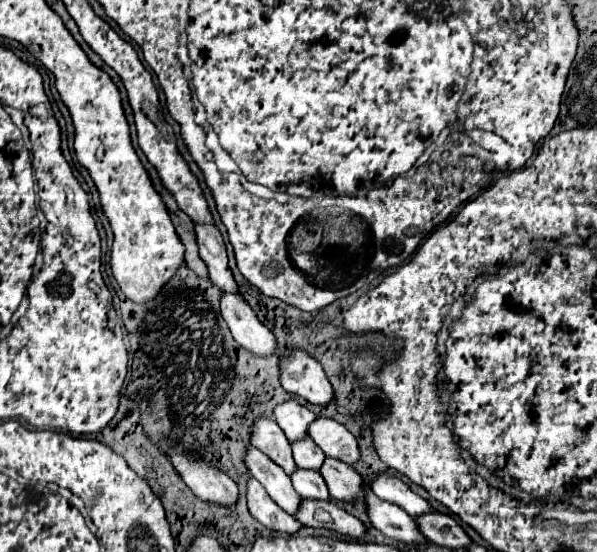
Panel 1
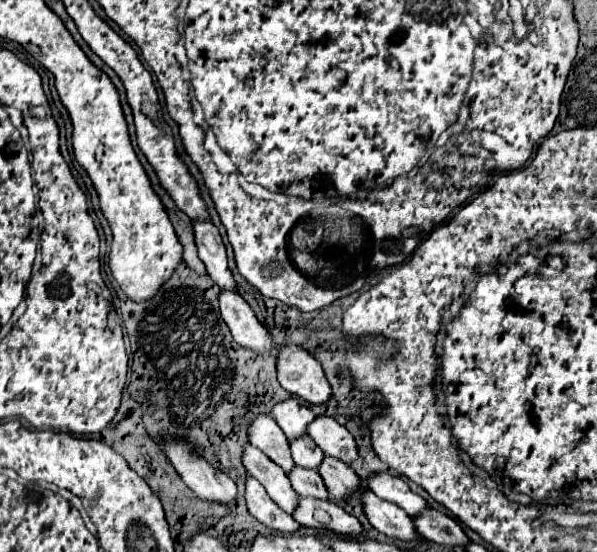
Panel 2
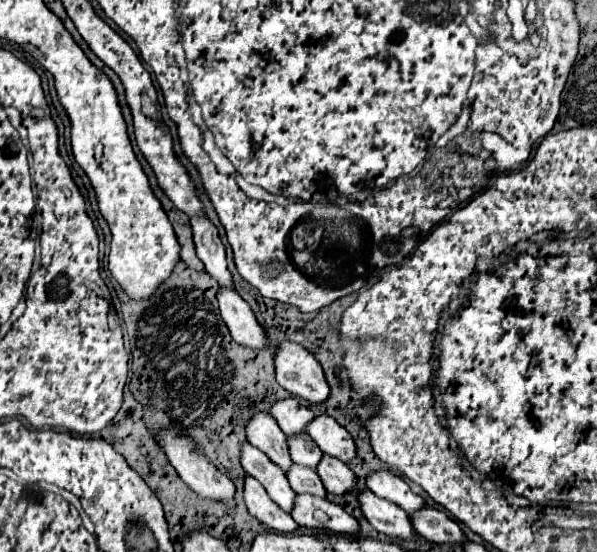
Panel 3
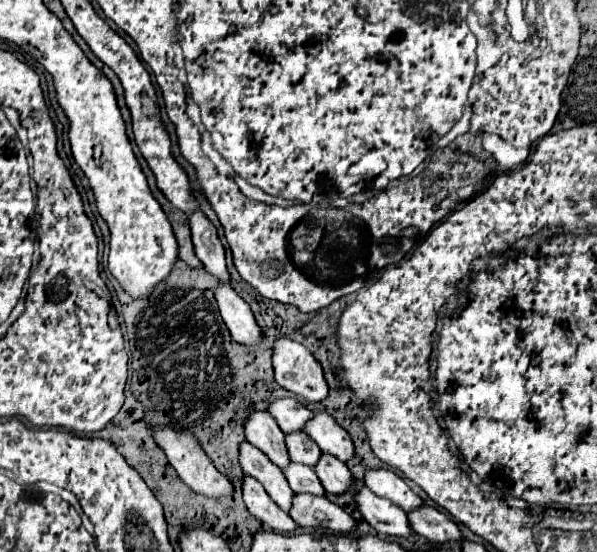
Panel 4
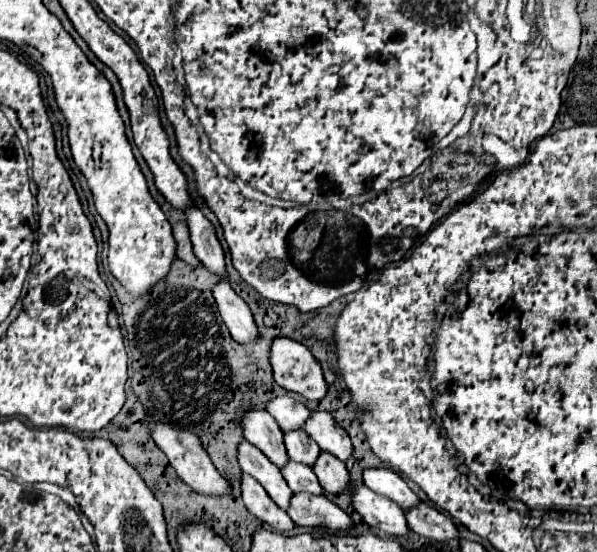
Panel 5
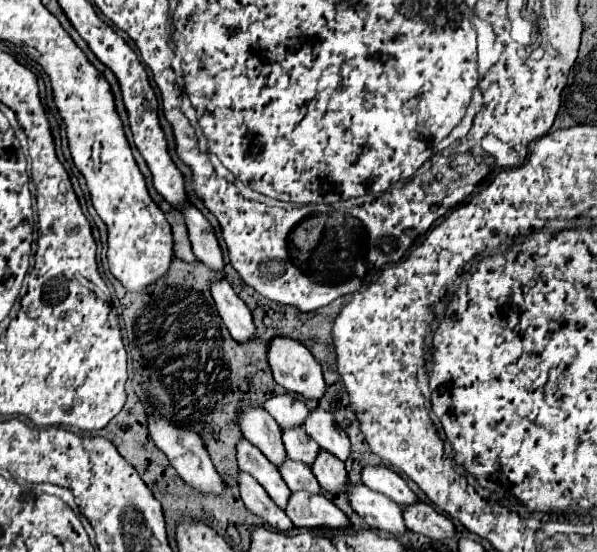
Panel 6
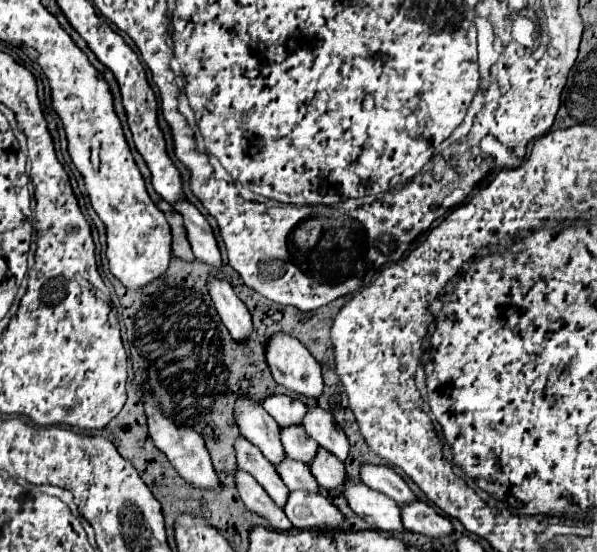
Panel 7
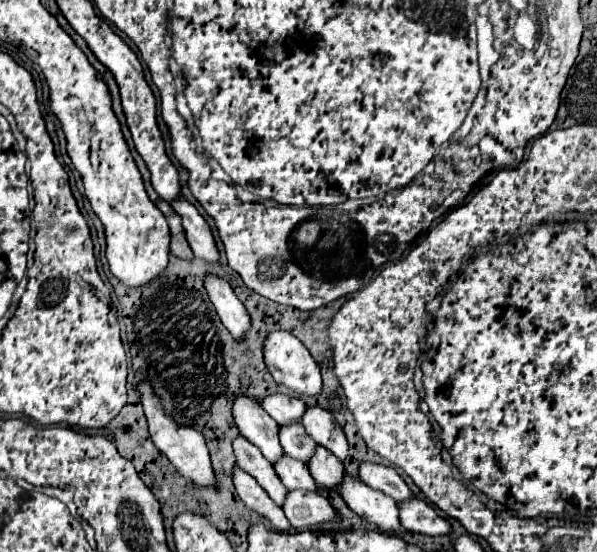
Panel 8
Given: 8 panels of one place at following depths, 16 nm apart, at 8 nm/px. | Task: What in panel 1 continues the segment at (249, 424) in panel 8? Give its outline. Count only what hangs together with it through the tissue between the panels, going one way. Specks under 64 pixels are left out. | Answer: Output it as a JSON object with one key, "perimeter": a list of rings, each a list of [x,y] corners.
{"perimeter":[[[260,418],[252,426],[252,446],[262,450],[270,460],[284,468],[286,474],[296,472],[296,462],[292,460],[292,444],[284,440],[284,432],[276,428],[272,418]]]}

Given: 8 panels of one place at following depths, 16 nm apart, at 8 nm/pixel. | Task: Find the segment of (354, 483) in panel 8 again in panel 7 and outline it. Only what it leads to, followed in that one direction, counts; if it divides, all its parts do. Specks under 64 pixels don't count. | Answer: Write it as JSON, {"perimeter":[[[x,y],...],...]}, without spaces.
{"perimeter":[[[350,478],[344,484],[344,496],[350,504],[350,508],[364,518],[364,522],[374,528],[388,534],[402,534],[404,524],[400,516],[400,506],[390,500],[388,496],[368,488],[366,484],[354,484]]]}

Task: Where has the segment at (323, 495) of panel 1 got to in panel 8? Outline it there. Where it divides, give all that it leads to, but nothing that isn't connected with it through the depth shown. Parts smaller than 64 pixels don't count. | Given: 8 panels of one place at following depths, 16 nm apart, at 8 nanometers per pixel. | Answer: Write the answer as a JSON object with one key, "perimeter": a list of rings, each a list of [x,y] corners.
{"perimeter":[[[284,456],[284,460],[280,460],[280,464],[274,464],[274,468],[288,490],[298,490],[298,488],[310,490],[310,492],[318,490],[316,480],[312,478],[312,474],[308,472],[308,466],[304,462]]]}

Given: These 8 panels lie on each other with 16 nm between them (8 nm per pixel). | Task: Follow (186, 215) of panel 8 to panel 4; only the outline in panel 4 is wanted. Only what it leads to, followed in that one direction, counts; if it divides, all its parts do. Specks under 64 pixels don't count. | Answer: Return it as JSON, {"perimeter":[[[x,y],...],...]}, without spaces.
{"perimeter":[[[200,212],[192,214],[188,220],[192,228],[192,242],[196,256],[202,260],[204,268],[218,278],[220,284],[230,284],[230,272],[226,270],[226,254],[218,238],[216,226]]]}

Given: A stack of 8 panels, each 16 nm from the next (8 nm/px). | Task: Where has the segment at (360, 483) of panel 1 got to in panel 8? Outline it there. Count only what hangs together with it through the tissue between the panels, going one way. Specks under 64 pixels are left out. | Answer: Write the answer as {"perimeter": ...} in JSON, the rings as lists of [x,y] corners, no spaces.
{"perimeter":[[[316,448],[312,460],[308,462],[308,468],[312,472],[312,478],[322,486],[324,490],[338,490],[340,482],[344,480],[344,464],[332,456],[326,448]]]}

